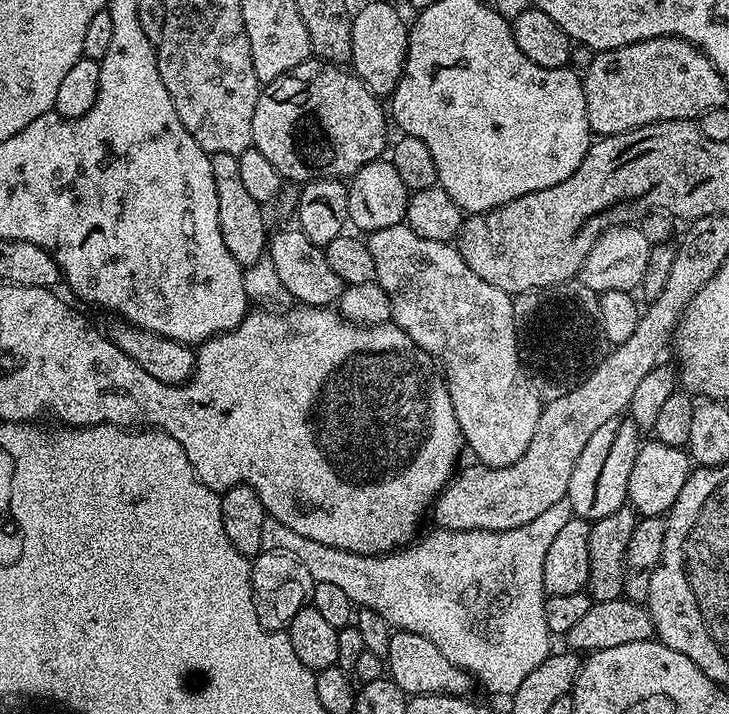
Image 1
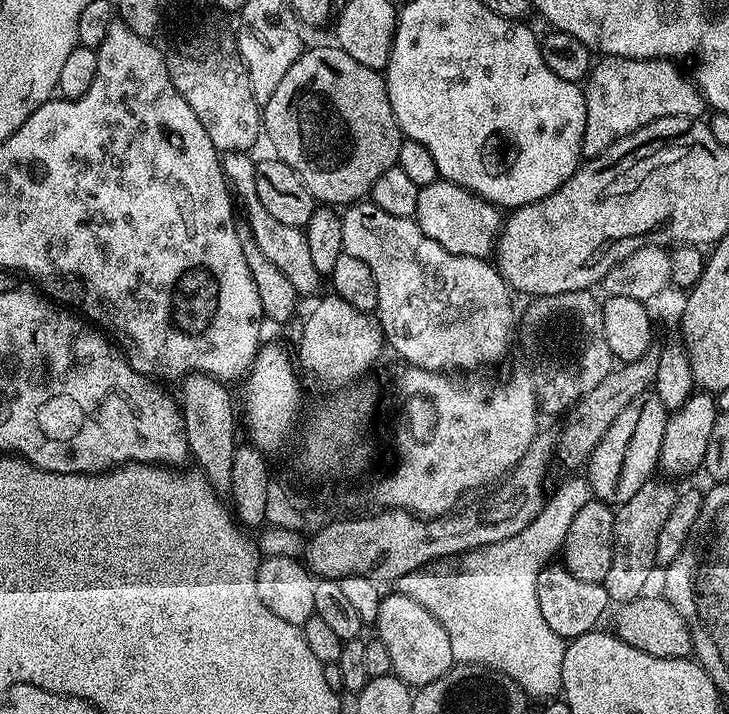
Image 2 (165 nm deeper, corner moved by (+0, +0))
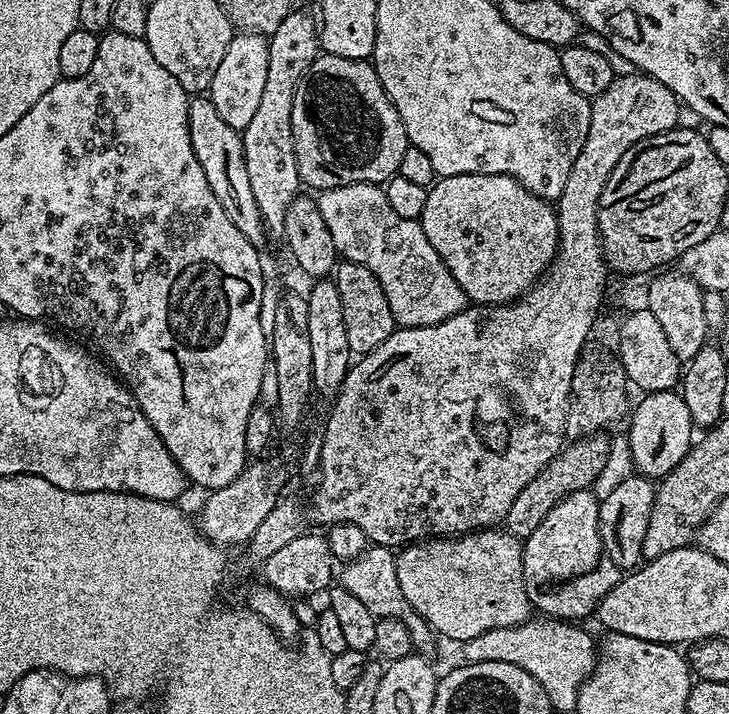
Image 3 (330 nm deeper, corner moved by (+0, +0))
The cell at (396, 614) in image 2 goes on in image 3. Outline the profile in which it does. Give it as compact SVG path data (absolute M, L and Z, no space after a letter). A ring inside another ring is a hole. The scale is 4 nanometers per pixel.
M369 546L362 555L354 560L347 561L344 568L339 569L339 587L350 590L354 598L358 598L366 605L366 610L376 617L396 616L404 624L406 630L410 630L410 638L417 649L428 648L434 639L434 632L429 628L427 621L411 608L406 597L402 594L402 589L398 584L398 566L396 565L397 553L390 548L379 546Z

